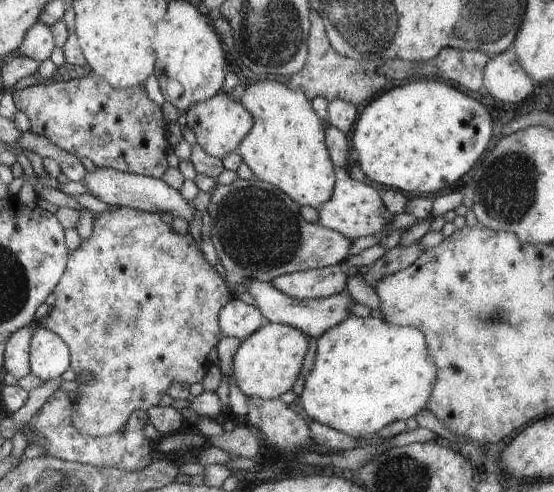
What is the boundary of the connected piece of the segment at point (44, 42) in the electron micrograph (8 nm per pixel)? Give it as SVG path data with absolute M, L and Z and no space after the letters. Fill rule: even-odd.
M39 20L26 32L26 37L17 53L41 63L51 56L53 48L55 39L50 26Z

